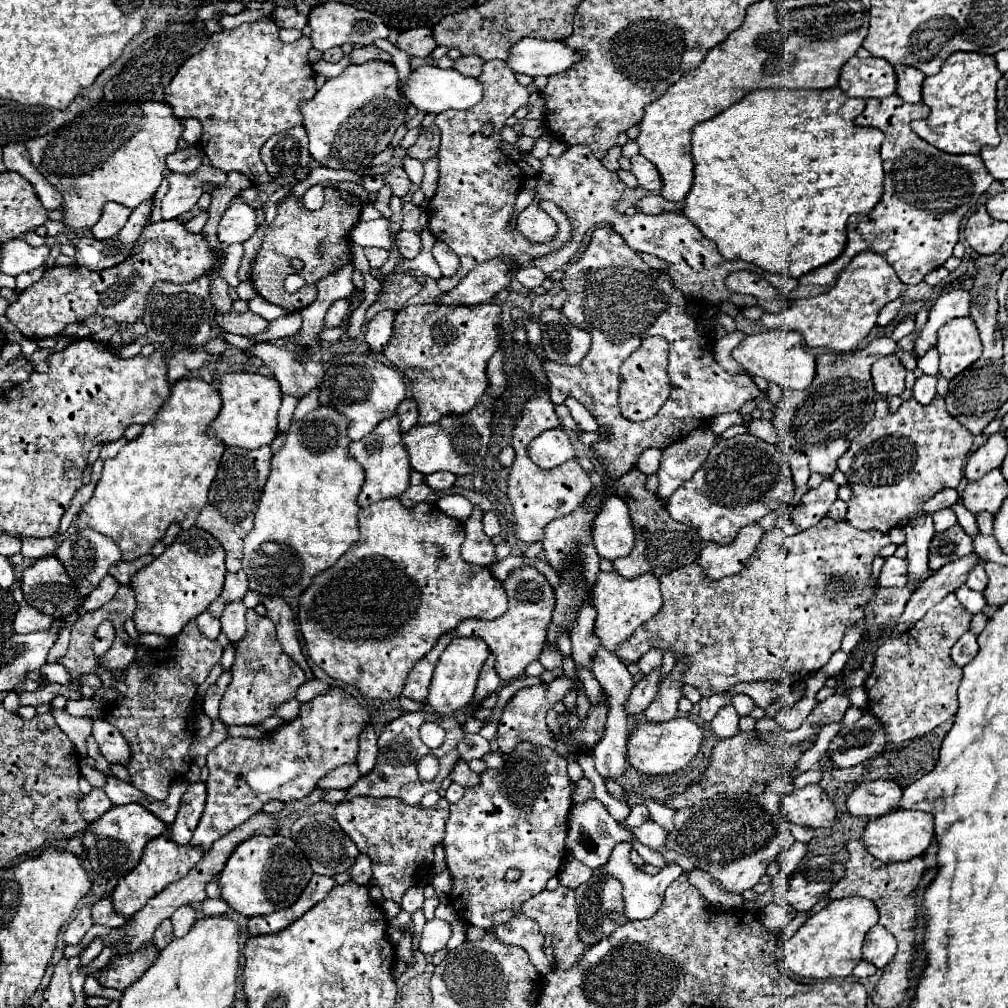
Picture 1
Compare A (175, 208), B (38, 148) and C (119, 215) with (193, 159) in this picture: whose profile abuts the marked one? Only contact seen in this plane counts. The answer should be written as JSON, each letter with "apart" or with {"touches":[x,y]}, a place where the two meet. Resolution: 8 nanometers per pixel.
{"A":{"touches":[184,173]},"B":{"touches":[167,156]},"C":"apart"}

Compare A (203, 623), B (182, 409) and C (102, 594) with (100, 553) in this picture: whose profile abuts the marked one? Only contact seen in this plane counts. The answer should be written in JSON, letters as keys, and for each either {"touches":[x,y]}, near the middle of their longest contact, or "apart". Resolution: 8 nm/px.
{"A":"apart","B":{"touches":[106,536]},"C":{"touches":[96,585]}}

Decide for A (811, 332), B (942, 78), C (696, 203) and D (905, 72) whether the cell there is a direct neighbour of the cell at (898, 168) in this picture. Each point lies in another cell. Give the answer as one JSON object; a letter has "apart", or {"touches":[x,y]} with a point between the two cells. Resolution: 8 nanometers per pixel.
{"A":{"touches":[825,290]},"B":{"touches":[930,143]},"C":{"touches":[874,205]},"D":{"touches":[907,101]}}

